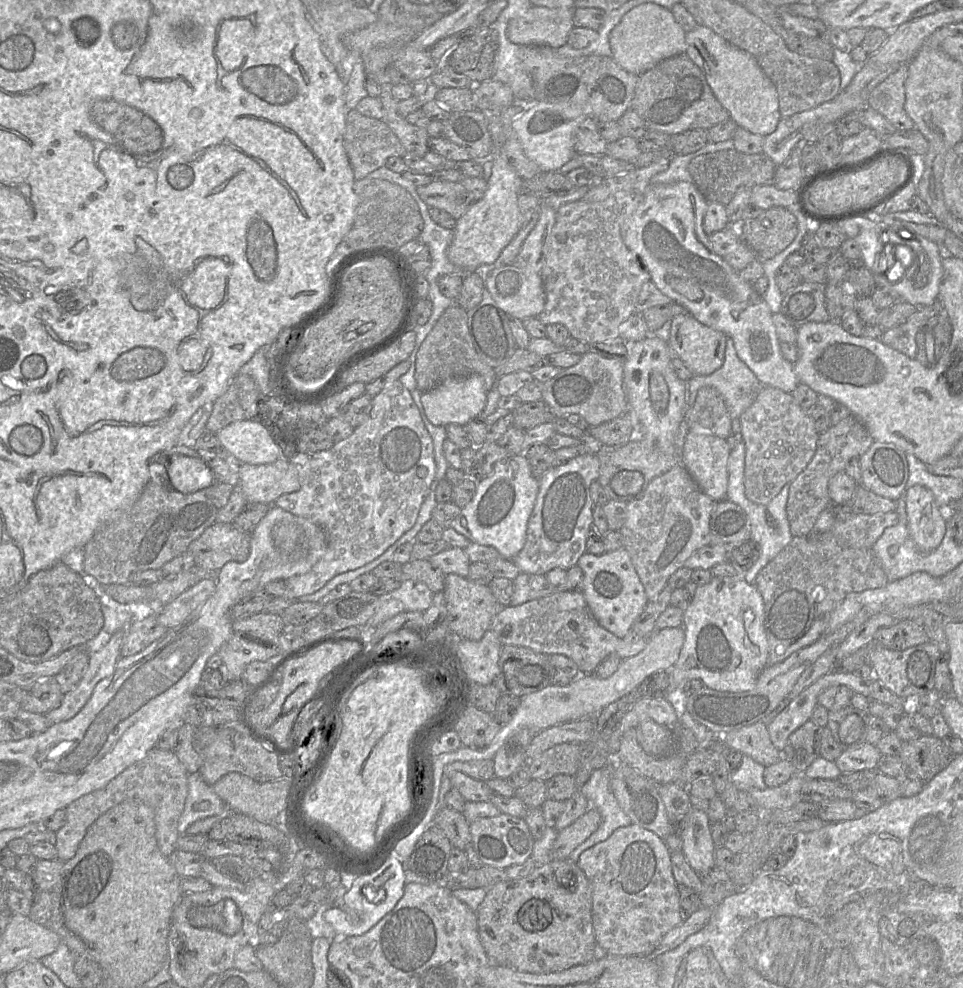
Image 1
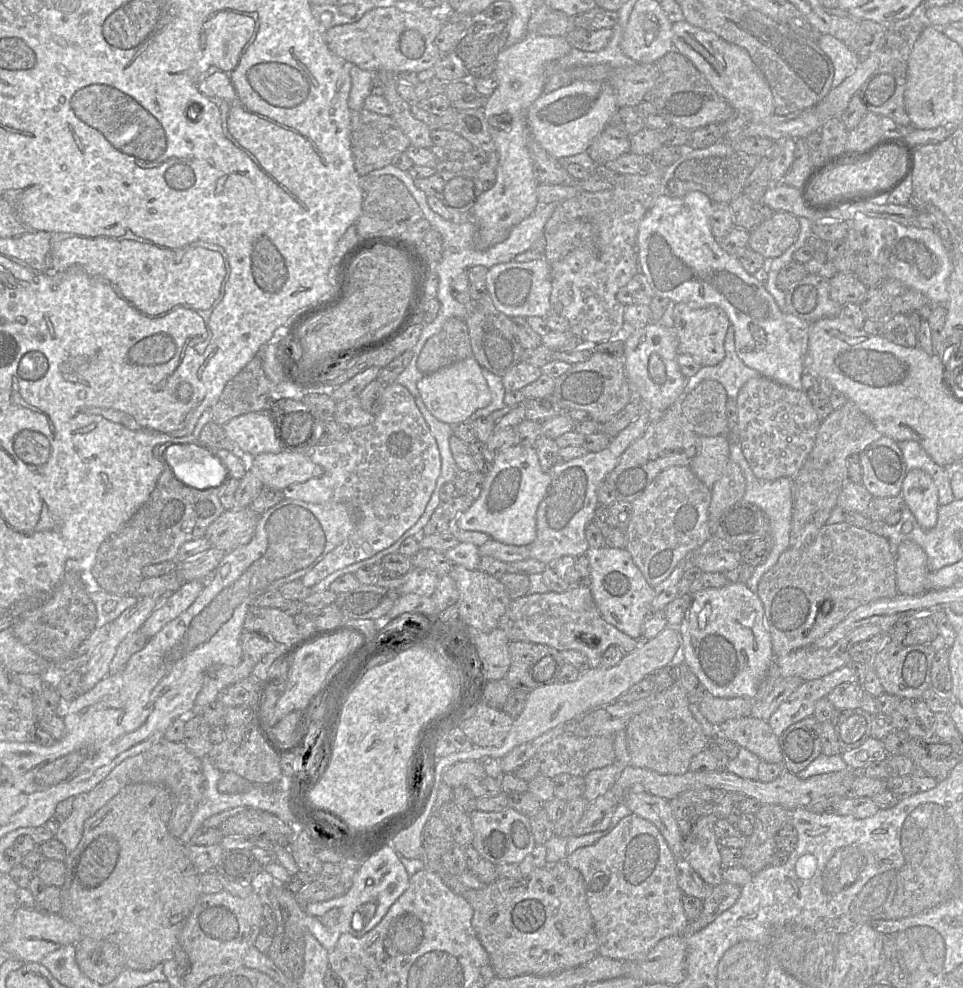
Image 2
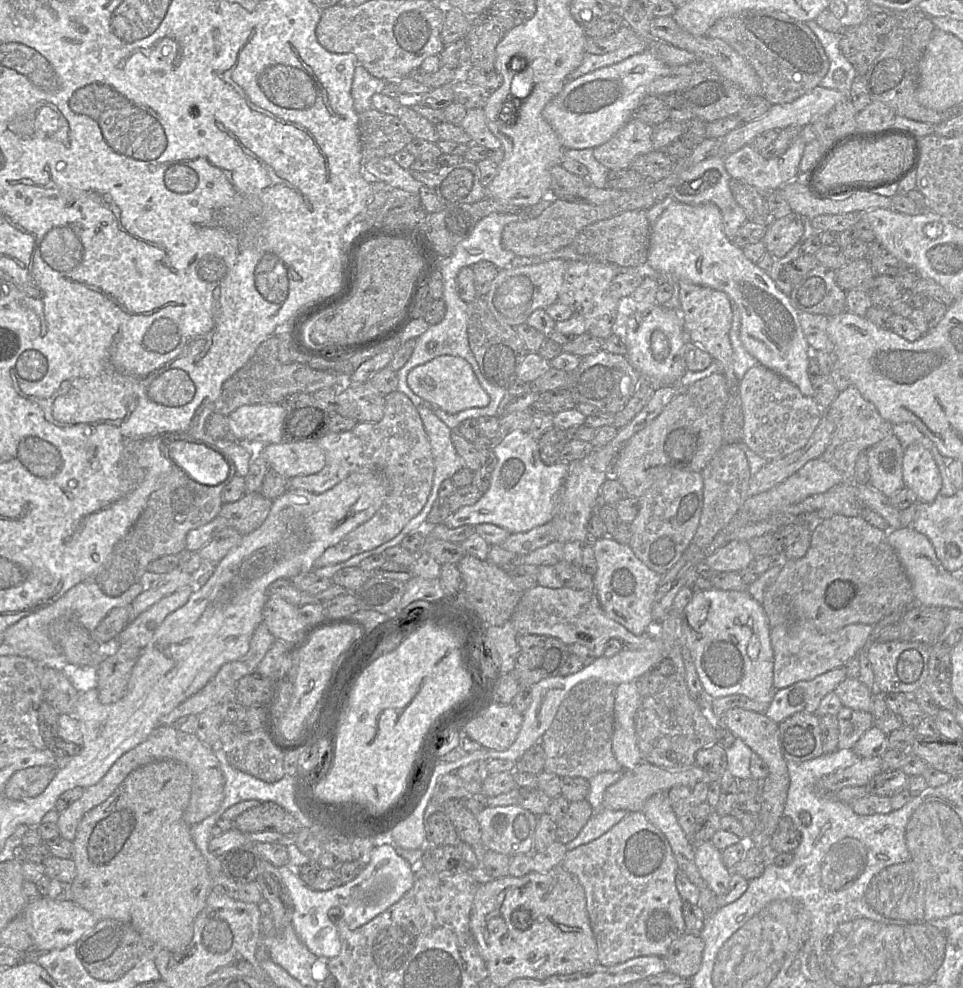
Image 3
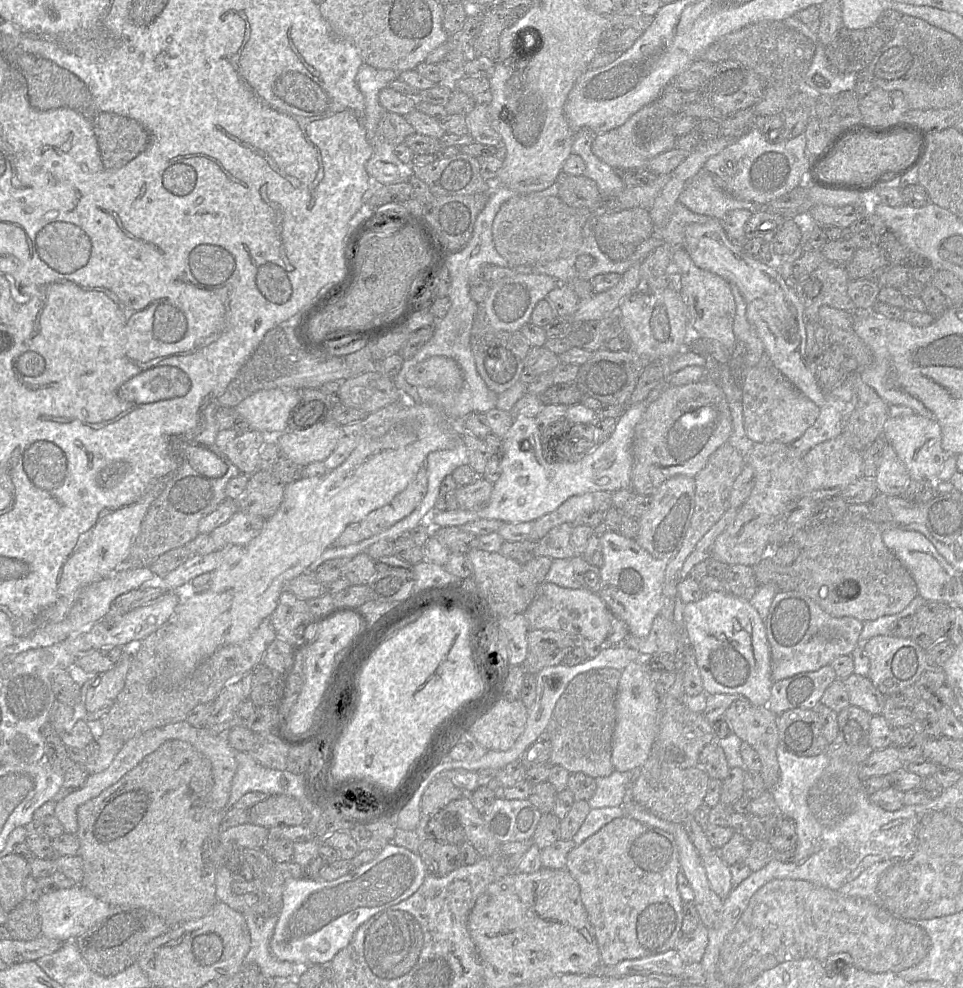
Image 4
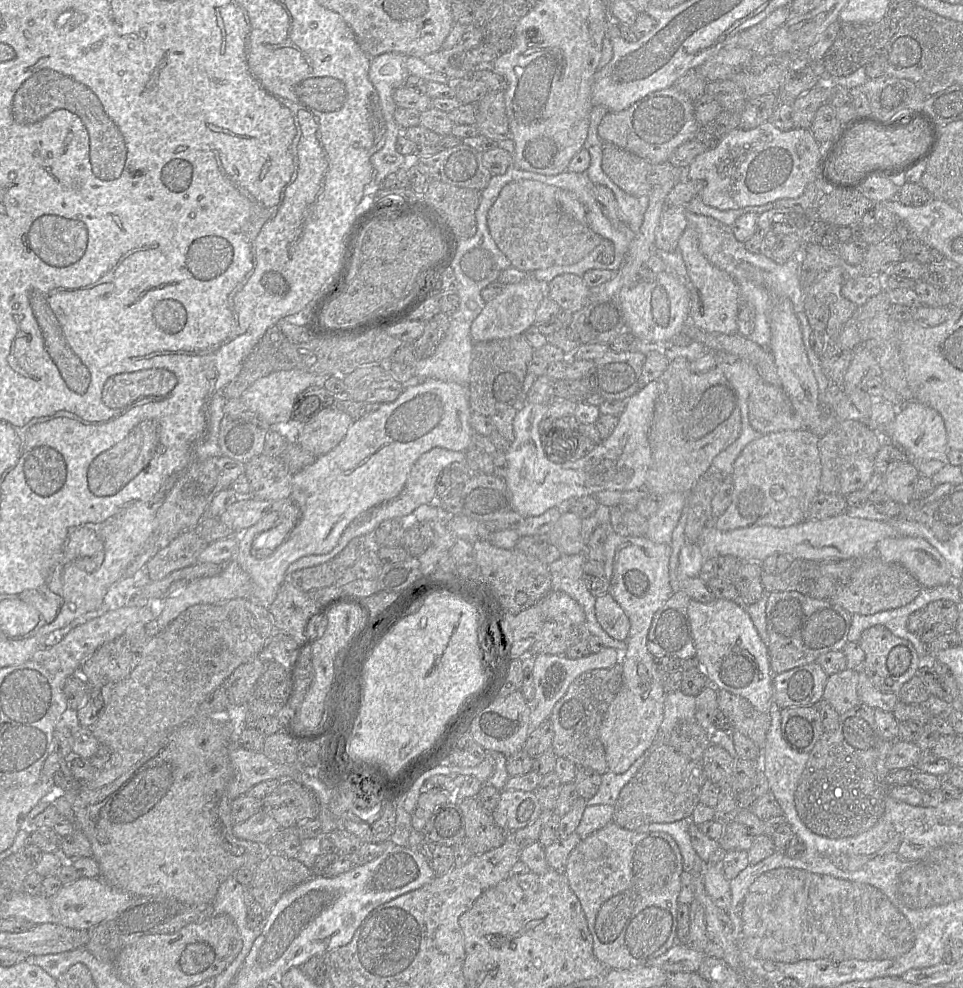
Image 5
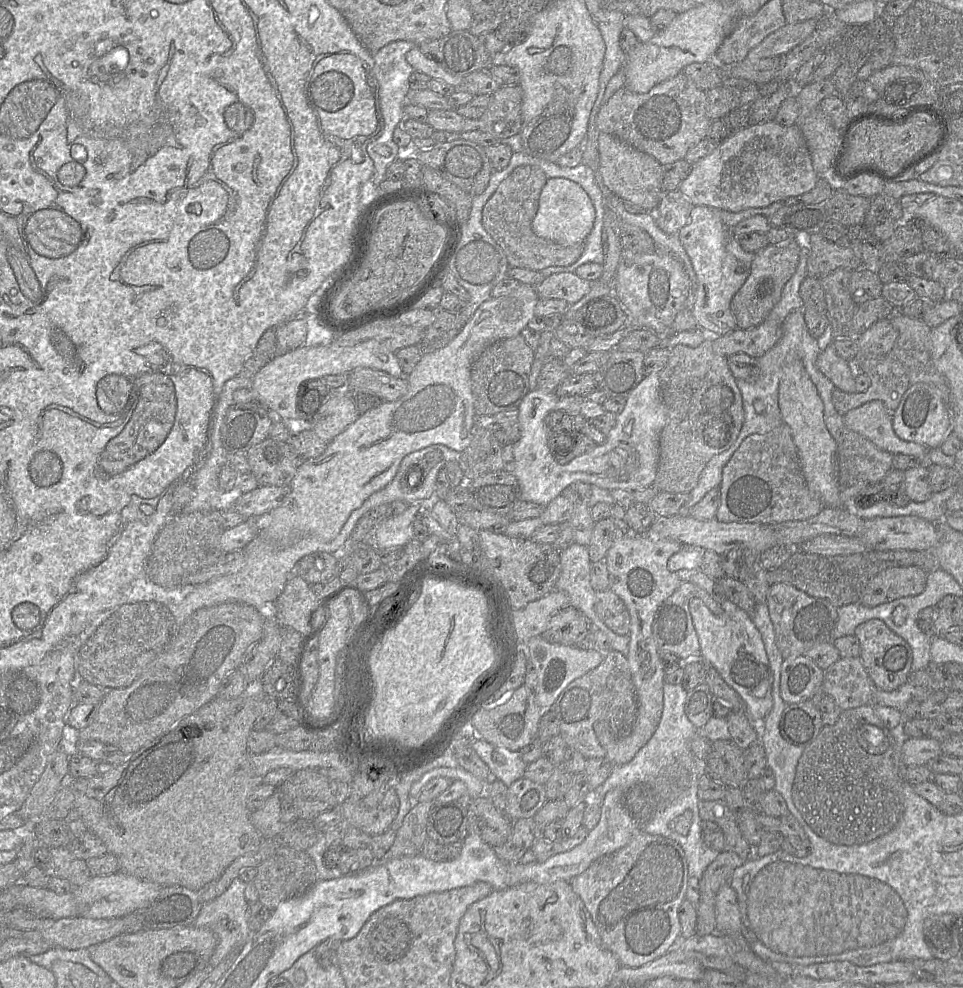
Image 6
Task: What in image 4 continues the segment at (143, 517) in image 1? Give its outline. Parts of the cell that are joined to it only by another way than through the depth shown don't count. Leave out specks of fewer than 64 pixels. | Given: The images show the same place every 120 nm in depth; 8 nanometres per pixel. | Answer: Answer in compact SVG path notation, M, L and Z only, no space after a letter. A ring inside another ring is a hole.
M217 453L227 465L227 472L219 478L209 478L197 472L188 462L178 462L175 476L167 483L161 494L150 505L140 528L140 533L133 540L127 565L133 567L149 567L151 563L165 552L187 545L198 533L200 521L214 511L226 498L226 486L228 482L240 474L240 470L223 453Z

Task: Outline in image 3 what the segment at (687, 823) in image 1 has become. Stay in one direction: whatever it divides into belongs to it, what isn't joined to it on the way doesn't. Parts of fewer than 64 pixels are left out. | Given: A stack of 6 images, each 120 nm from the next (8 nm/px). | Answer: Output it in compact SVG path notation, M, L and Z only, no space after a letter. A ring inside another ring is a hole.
M710 840L695 845L695 863L701 877L715 896L727 891L731 870L723 864L721 851Z

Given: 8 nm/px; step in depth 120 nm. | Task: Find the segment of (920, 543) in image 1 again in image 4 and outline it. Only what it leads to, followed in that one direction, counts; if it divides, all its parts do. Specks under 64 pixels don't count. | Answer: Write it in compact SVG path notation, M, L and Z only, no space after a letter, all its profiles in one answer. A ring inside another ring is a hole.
M914 412L905 416L888 417L882 437L894 448L912 479L934 483L947 457L942 448L941 428L935 421Z

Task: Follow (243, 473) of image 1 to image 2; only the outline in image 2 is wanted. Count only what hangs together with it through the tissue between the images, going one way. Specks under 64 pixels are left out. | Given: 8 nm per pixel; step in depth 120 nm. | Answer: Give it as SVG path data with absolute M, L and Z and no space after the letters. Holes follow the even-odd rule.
M301 452L261 453L248 457L248 468L263 486L283 490L289 485L320 477L324 469Z

